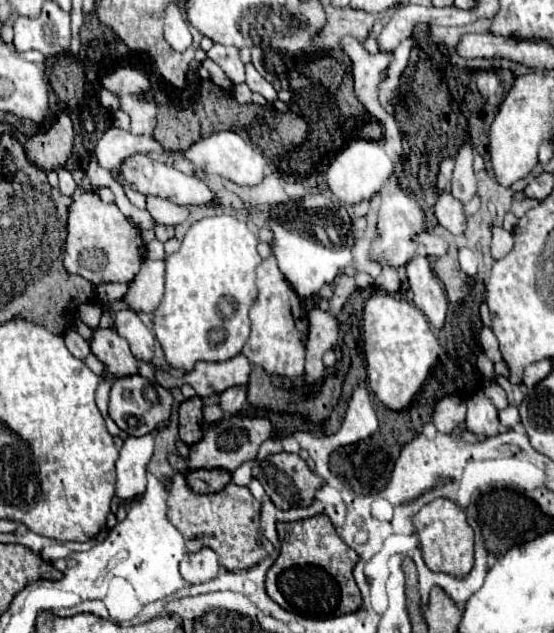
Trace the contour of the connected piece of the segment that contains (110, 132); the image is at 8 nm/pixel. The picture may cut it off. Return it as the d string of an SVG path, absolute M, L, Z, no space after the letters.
M111 127L105 131L105 135L97 141L93 157L99 163L99 167L111 171L115 165L119 165L125 157L133 153L153 153L163 155L163 147L153 141L153 137L135 137L129 131Z

